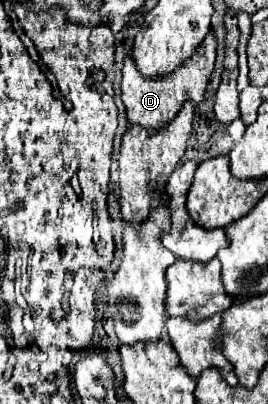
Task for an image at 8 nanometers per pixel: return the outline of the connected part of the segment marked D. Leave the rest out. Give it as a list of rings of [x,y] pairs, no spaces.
[[[208,31],[204,41],[196,47],[190,61],[184,61],[180,65],[180,69],[176,69],[168,75],[160,75],[156,79],[148,79],[142,73],[138,73],[136,61],[134,61],[132,53],[128,53],[124,59],[124,65],[122,65],[122,101],[126,105],[128,121],[138,123],[148,129],[150,127],[158,129],[166,121],[170,121],[170,117],[174,117],[174,113],[178,113],[178,109],[182,107],[182,103],[186,99],[192,99],[194,103],[202,101],[210,73],[214,69],[214,59],[216,59],[216,39],[214,39],[212,31]]]

